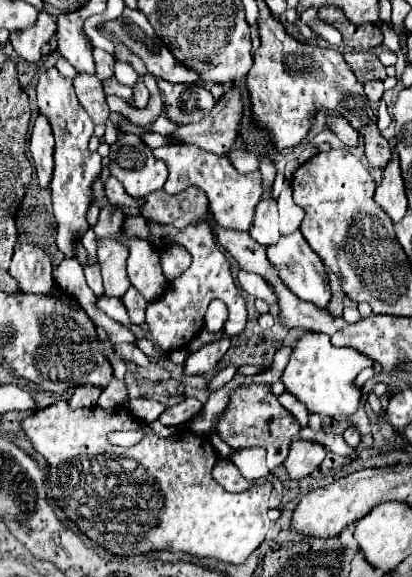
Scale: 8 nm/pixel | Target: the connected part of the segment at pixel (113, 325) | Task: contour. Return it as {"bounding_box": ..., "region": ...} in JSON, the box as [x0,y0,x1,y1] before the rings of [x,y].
{"bounding_box":[95,311,137,345],"region":[[[95,311],[95,325],[101,325],[105,331],[107,331],[107,335],[109,335],[109,339],[111,339],[111,343],[113,345],[117,345],[117,343],[137,343],[137,337],[133,335],[133,331],[127,327],[127,325],[123,325],[123,323],[119,323],[119,321],[113,321],[111,317],[107,317],[103,311]]]}

